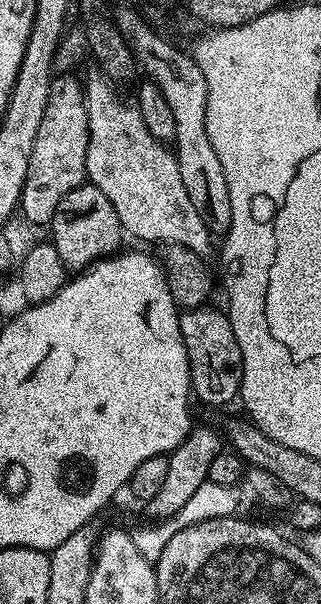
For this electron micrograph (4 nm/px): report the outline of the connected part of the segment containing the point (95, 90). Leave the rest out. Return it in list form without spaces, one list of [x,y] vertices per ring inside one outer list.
[[[104,76],[92,78],[84,86],[84,99],[88,109],[88,151],[86,152],[86,178],[93,186],[97,186],[114,204],[114,212],[118,212],[121,231],[132,238],[141,238],[144,242],[160,242],[164,246],[181,246],[190,248],[190,252],[207,255],[214,242],[206,224],[202,224],[202,216],[194,209],[190,195],[182,184],[182,172],[178,170],[175,153],[146,128],[146,120],[139,109],[131,101],[123,102],[120,94],[111,86]]]

